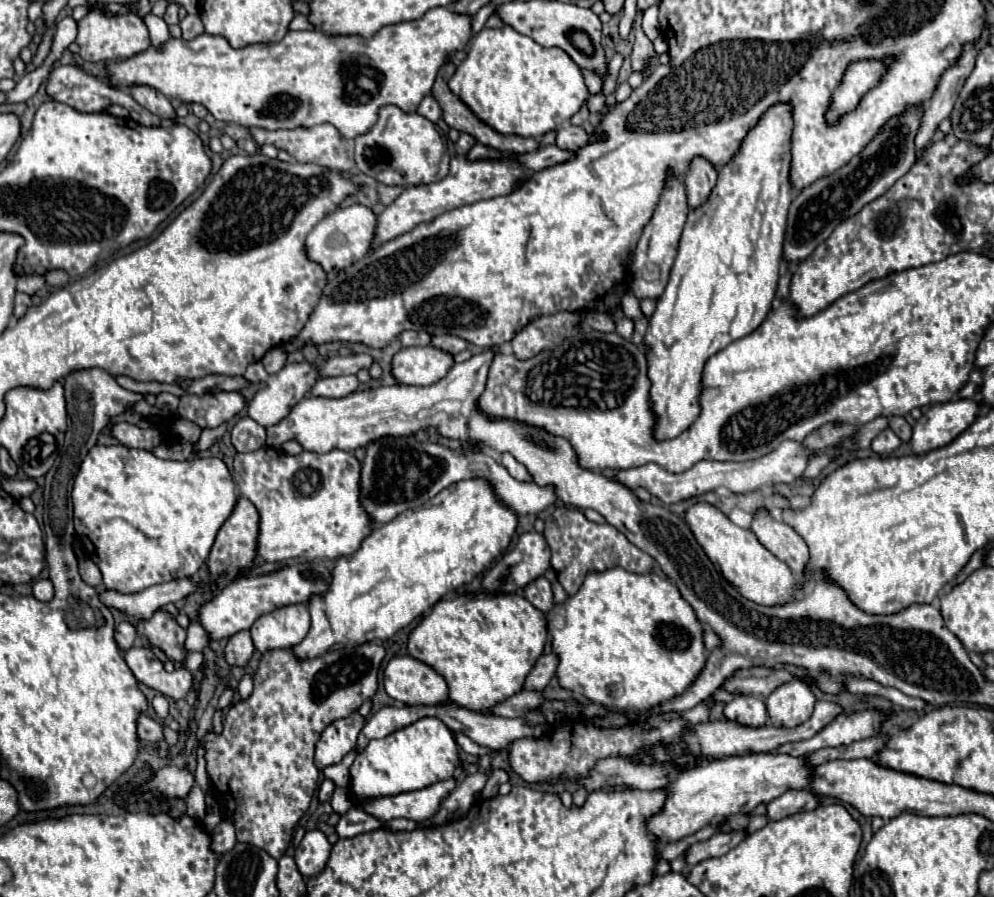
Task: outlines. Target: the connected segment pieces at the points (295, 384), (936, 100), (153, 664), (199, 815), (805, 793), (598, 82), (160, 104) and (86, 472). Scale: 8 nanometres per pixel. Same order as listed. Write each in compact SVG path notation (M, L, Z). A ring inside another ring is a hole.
M309 362L287 364L281 372L271 374L267 386L261 388L247 404L249 418L261 426L279 424L291 412L295 402L301 402L317 382L317 368Z
M965 46L957 64L951 66L949 70L945 70L945 74L941 76L935 94L931 96L931 100L925 104L925 108L921 112L921 124L919 124L919 130L915 136L917 152L923 152L931 144L931 138L933 138L937 126L951 116L951 110L963 88L963 82L967 80L967 76L973 70L975 56L977 56L977 50L973 46Z
M133 646L133 648L129 648L129 650L125 652L125 662L127 662L127 666L129 666L131 672L133 672L133 676L135 676L139 682L143 682L145 686L161 692L163 696L181 700L181 698L185 698L187 692L193 688L193 674L191 674L189 670L181 668L181 670L173 670L173 674L165 672L161 660L159 660L151 650L147 650L147 648L143 648L143 646Z
M195 782L189 796L187 796L187 814L193 816L195 820L203 820L205 818L205 792L201 790L201 786Z
M787 790L785 794L781 794L779 798L775 798L767 804L765 816L769 820L781 820L781 818L787 818L797 812L815 810L817 804L819 804L819 798L815 794L811 794L809 790Z
M583 70L583 78L585 78L585 84L587 84L587 88L589 88L589 92L591 92L591 94L601 92L603 80L601 80L593 70Z
M133 84L129 86L129 94L149 112L157 114L159 118L175 118L175 110L169 102L169 98L165 94L161 94L159 90L145 86L145 84Z
M95 446L83 460L73 486L75 532L87 556L99 566L103 586L119 592L191 578L207 560L213 540L237 504L237 486L219 458L163 460L149 450L127 446Z

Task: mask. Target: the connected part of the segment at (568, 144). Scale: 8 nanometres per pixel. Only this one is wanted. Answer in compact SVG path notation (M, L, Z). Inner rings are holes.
M563 126L557 130L557 142L555 144L563 150L575 152L583 144L587 144L589 140L591 140L591 134L587 134L581 126Z

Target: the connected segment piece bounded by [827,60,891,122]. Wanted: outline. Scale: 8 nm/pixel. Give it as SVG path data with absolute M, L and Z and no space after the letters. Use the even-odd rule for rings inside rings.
M867 60L867 62L855 62L847 68L841 86L835 90L831 98L831 108L827 112L827 122L837 122L839 114L845 114L853 110L861 96L877 86L879 78L883 76L883 70L889 66L891 60Z

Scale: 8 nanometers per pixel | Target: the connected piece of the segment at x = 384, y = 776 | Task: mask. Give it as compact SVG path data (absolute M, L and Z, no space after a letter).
M421 718L381 740L371 740L351 766L349 800L353 806L371 798L397 796L411 790L421 790L439 780L451 778L459 764L459 748L453 732L439 718Z

